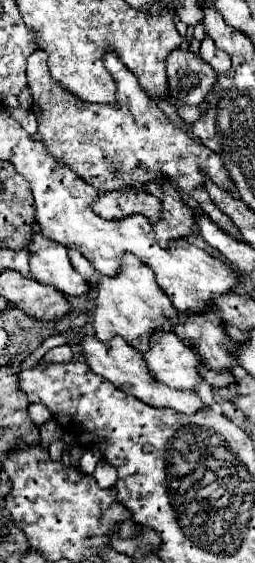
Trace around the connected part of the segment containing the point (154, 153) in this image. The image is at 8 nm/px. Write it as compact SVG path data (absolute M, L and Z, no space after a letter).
M35 50L27 58L27 80L33 94L33 112L37 114L39 124L37 134L41 134L41 142L47 152L57 158L57 162L63 162L73 172L77 172L85 182L91 182L91 186L97 190L113 190L123 186L143 188L145 182L159 176L179 181L172 184L199 202L201 210L221 230L227 230L239 238L235 224L211 202L204 187L205 177L209 177L217 186L225 190L231 188L231 178L223 168L221 158L207 146L193 140L177 124L173 124L147 96L147 92L141 90L135 74L127 70L127 66L119 60L117 54L113 54L113 50L105 52L103 64L117 84L115 104L91 104L75 98L75 94L51 78L45 51Z

